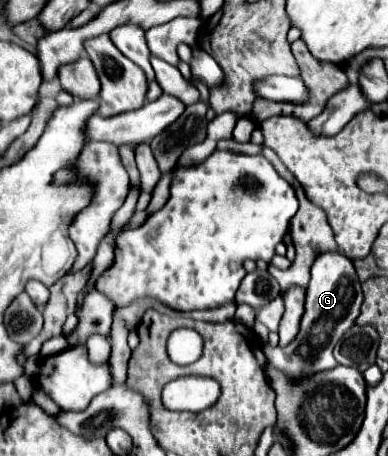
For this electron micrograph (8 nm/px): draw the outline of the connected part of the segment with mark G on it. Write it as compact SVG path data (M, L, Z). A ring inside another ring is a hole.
M338 250L320 254L312 266L310 286L306 290L306 312L302 316L300 334L286 347L264 345L263 352L268 364L286 372L292 378L302 378L334 368L336 360L332 356L332 350L336 346L336 340L348 328L352 328L354 320L360 314L360 304L362 288L352 260Z

